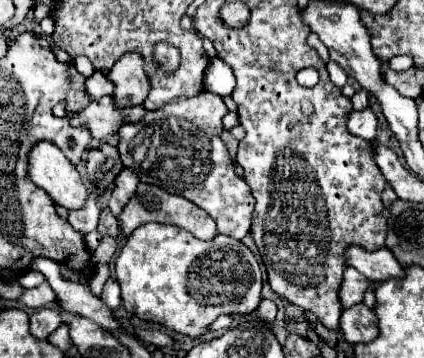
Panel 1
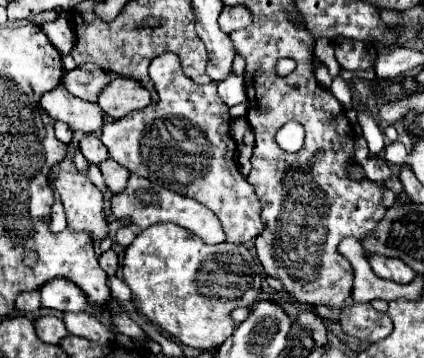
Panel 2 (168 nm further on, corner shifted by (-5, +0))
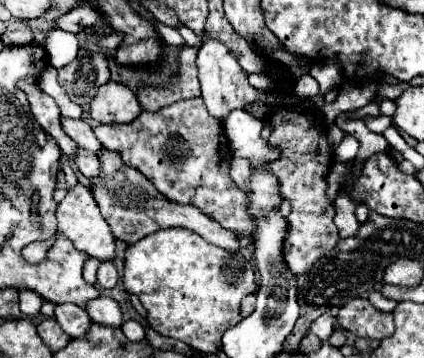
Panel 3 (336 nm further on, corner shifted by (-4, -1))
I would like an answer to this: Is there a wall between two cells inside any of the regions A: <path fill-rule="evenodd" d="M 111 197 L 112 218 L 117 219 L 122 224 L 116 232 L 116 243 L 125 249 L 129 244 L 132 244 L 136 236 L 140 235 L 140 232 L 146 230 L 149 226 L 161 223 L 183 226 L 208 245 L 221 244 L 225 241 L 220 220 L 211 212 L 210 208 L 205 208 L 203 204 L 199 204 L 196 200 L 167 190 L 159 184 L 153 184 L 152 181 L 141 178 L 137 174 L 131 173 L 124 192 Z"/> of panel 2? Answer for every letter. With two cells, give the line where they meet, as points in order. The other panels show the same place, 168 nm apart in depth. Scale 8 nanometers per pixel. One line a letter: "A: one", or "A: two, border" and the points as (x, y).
A: one

